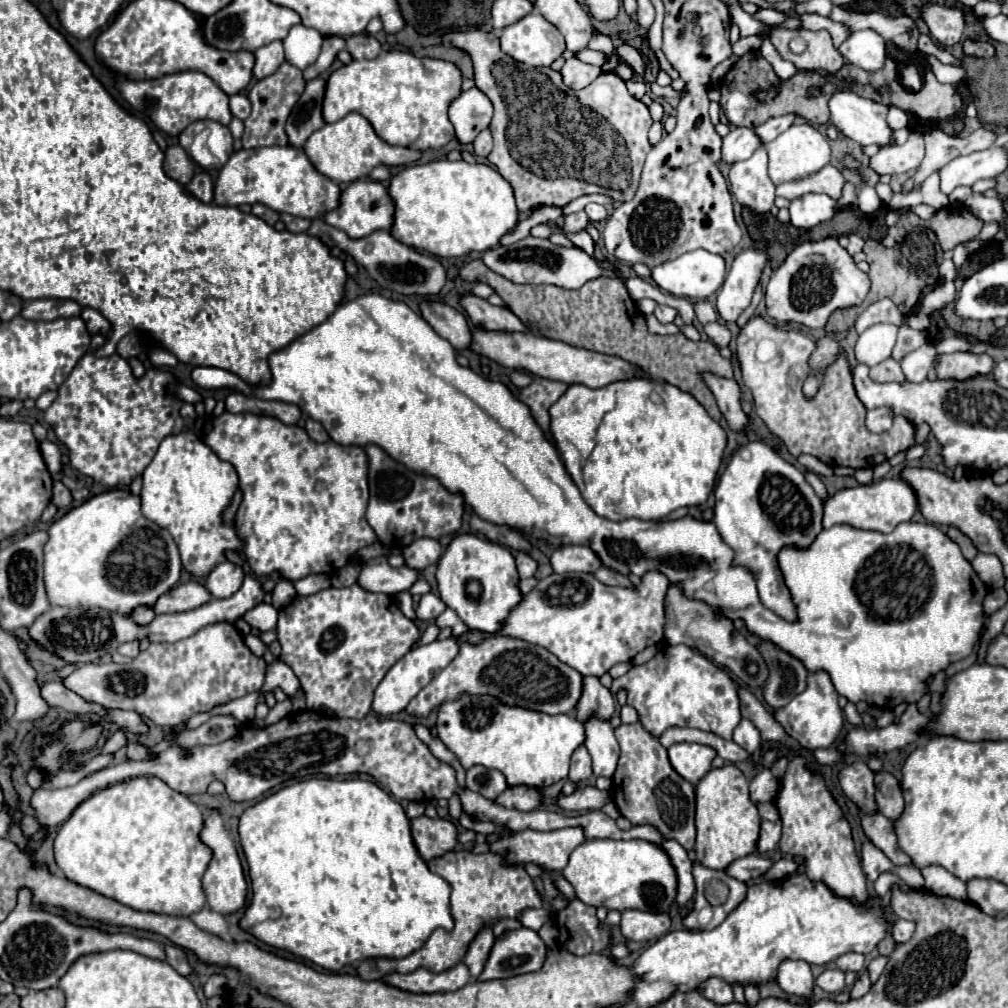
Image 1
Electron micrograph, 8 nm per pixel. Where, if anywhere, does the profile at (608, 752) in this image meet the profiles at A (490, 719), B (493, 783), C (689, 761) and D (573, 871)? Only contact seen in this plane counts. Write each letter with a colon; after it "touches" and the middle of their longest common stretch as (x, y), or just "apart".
A: touches (584, 732)
B: apart
C: apart
D: apart

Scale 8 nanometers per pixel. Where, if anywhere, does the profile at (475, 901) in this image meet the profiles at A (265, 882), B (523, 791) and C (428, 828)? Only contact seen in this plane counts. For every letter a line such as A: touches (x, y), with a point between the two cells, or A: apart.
A: touches (432, 931)
B: apart
C: touches (440, 855)

